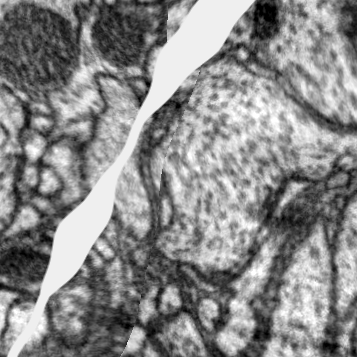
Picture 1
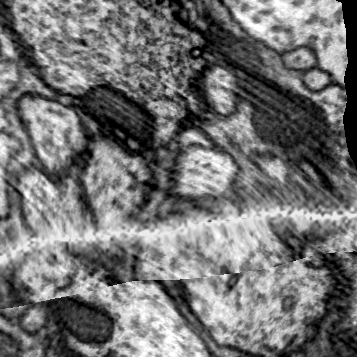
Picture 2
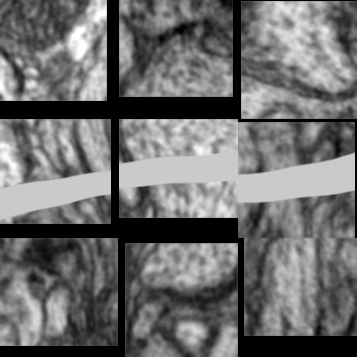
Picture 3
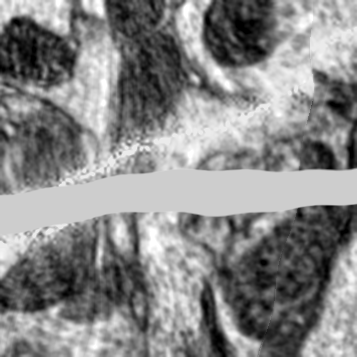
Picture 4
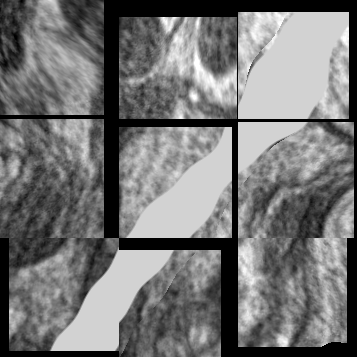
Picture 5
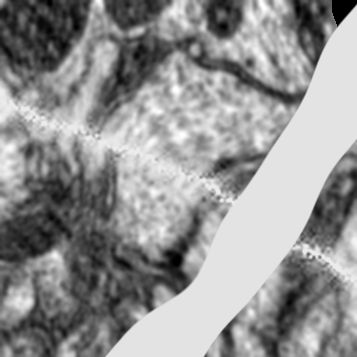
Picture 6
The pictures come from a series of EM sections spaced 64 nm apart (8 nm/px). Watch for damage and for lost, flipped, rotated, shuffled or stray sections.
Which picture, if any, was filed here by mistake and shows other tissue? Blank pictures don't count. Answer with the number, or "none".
2

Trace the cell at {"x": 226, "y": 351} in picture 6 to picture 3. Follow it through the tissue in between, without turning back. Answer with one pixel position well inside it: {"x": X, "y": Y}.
{"x": 190, "y": 332}

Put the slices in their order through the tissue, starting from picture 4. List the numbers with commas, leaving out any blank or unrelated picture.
4, 5, 6, 1, 3

